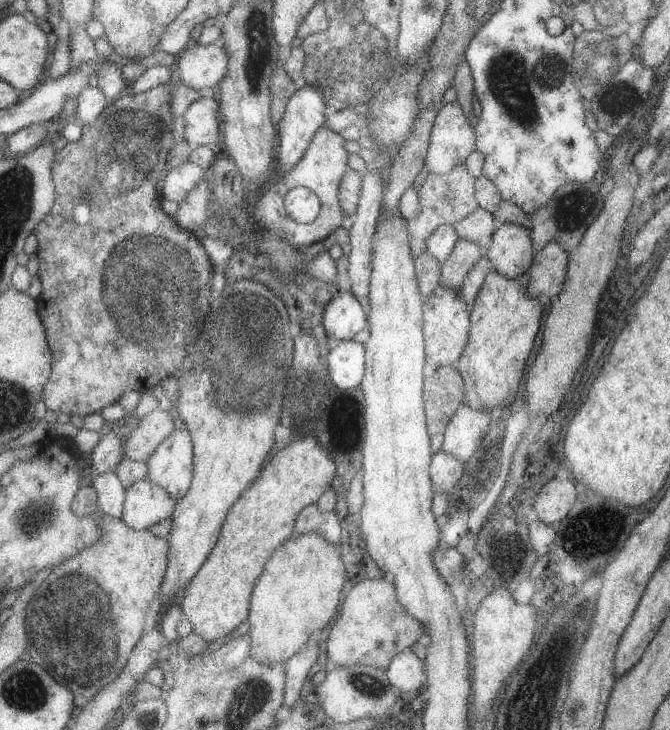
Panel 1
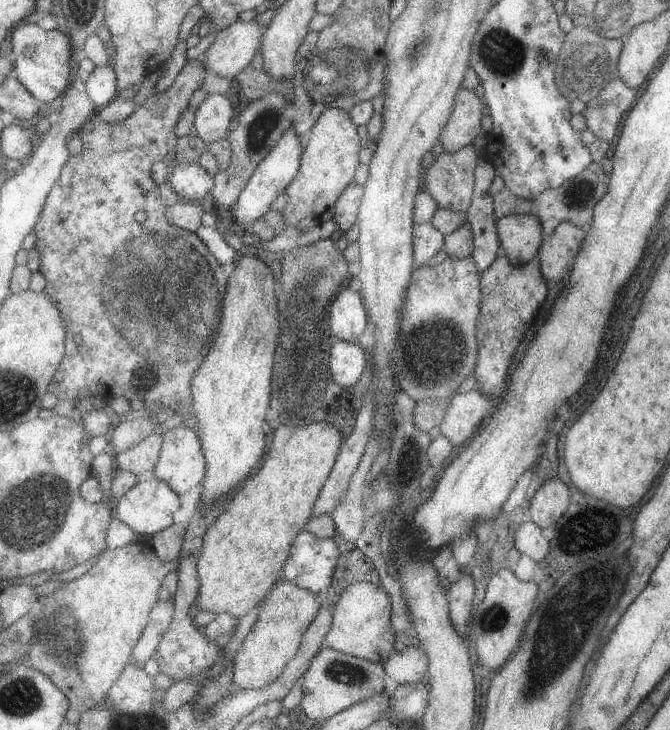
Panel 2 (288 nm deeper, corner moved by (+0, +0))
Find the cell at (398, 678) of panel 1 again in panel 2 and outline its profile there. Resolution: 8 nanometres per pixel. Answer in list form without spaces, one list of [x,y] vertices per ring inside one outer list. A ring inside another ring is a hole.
[[[397,648],[383,664],[385,678],[403,684],[419,684],[427,674],[427,656],[419,648]]]

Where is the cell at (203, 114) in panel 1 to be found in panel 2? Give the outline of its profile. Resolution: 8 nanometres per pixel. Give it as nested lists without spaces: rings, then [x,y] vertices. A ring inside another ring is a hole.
[[[209,94],[195,110],[193,134],[199,136],[205,144],[223,140],[229,134],[229,122],[233,110],[229,100],[223,94]]]

